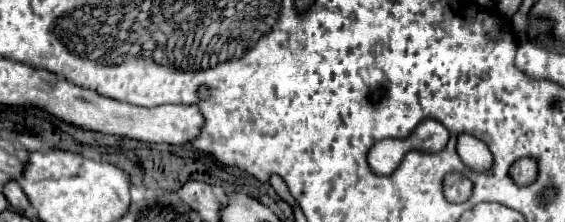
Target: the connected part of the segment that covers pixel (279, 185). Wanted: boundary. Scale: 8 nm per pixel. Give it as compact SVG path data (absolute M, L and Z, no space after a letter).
M272 174L272 176L270 176L270 184L272 184L272 188L276 190L276 194L278 194L282 200L286 200L288 204L296 204L296 200L290 196L290 192L288 192L288 188L286 188L286 182L284 182L278 174Z

